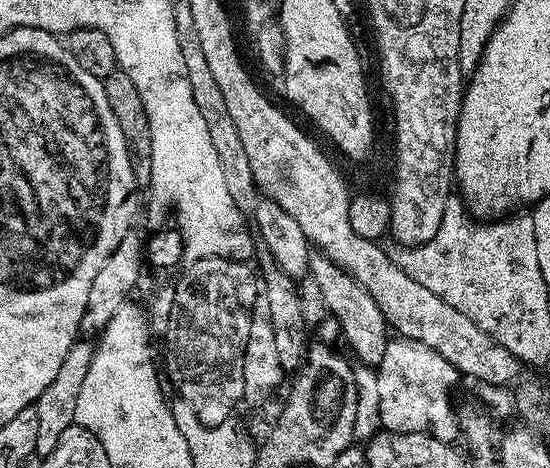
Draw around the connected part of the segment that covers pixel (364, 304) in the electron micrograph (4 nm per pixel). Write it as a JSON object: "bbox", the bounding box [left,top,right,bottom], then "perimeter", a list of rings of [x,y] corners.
{"bbox":[309,254,391,366],"perimeter":[[[313,254],[309,258],[309,276],[317,283],[317,292],[323,303],[329,307],[328,315],[336,320],[342,337],[349,339],[349,346],[365,366],[376,366],[383,362],[383,350],[387,350],[391,339],[391,329],[385,323],[379,306],[375,306],[375,298],[351,278],[335,262],[328,260],[323,254]]]}

